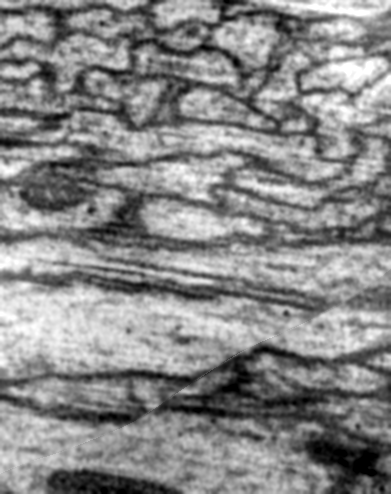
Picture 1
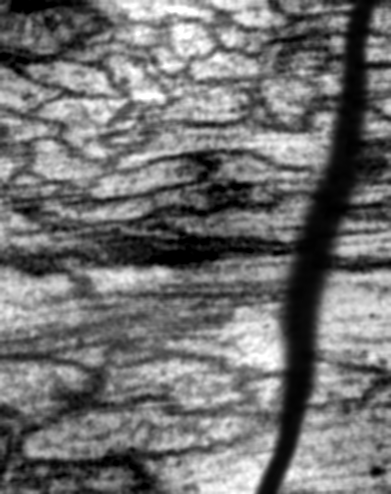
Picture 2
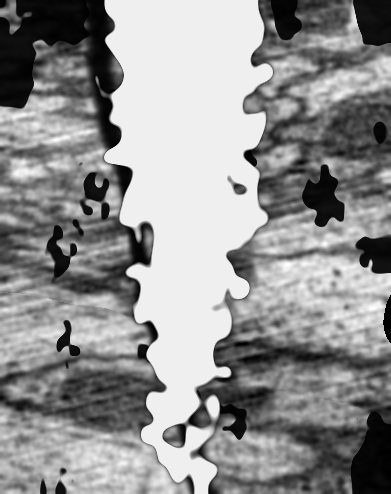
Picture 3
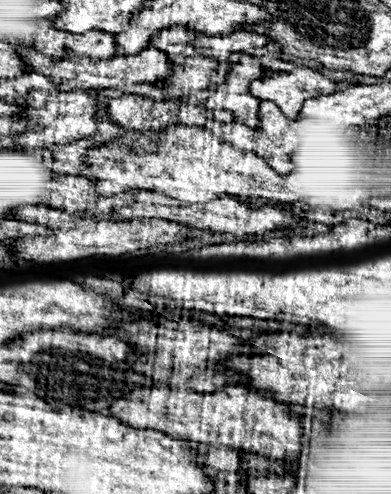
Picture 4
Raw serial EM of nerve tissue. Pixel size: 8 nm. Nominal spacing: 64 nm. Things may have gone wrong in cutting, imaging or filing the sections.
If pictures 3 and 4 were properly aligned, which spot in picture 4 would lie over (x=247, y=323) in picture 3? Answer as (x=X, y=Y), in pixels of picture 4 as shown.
(x=277, y=291)

